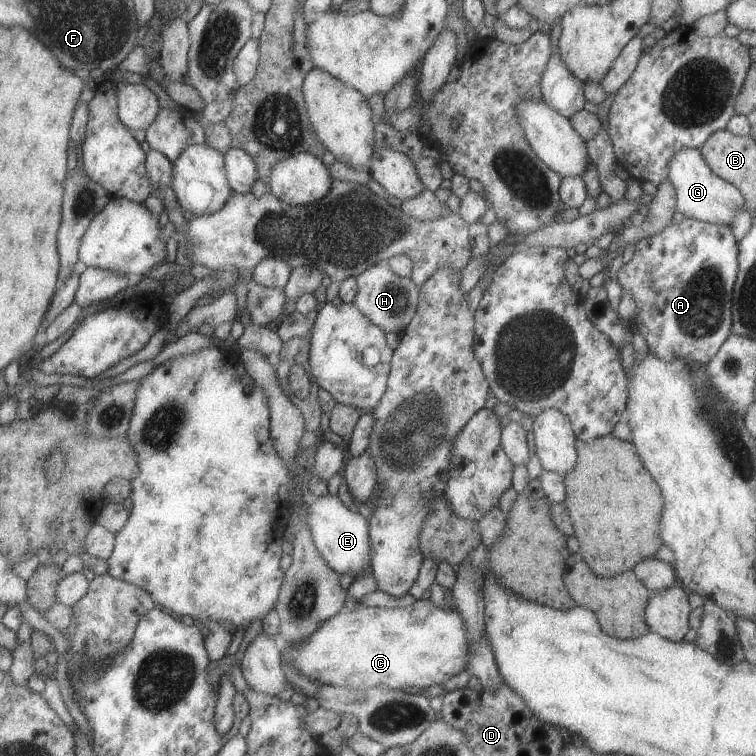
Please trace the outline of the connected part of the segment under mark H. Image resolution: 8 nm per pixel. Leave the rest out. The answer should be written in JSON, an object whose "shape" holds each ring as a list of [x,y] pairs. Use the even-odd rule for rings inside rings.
{"shape":[[[388,261],[373,265],[373,268],[358,276],[358,288],[359,292],[354,305],[385,332],[399,334],[410,324],[418,306],[418,286],[415,286],[410,278],[395,274]]]}

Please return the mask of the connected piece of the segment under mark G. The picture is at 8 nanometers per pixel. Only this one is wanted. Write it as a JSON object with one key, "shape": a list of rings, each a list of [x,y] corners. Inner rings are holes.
{"shape":[[[692,148],[677,150],[667,164],[667,179],[675,188],[676,212],[681,212],[684,217],[730,226],[738,211],[746,210],[741,192],[731,183],[711,172],[700,150]]]}

